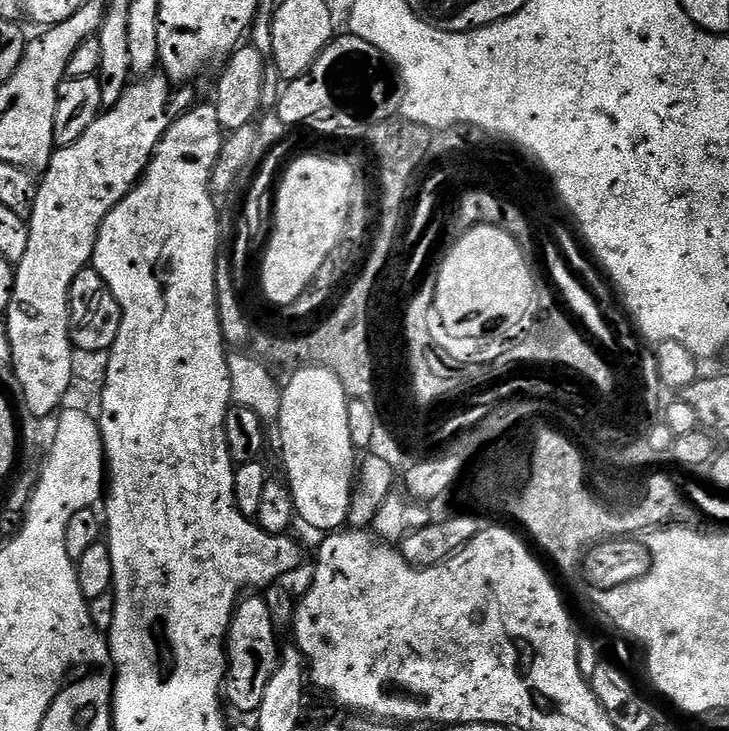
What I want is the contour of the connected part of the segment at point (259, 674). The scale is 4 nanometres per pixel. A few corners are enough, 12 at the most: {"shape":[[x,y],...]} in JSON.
{"shape":[[265,597],[228,627],[223,699],[255,714],[280,661]]}

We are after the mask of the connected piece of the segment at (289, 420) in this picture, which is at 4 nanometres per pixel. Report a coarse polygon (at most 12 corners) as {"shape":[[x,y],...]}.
{"shape":[[300,366],[280,397],[295,515],[348,524],[358,450],[328,368]]}

